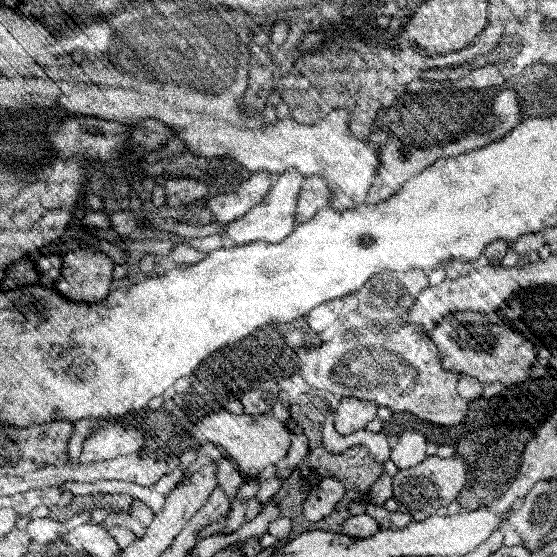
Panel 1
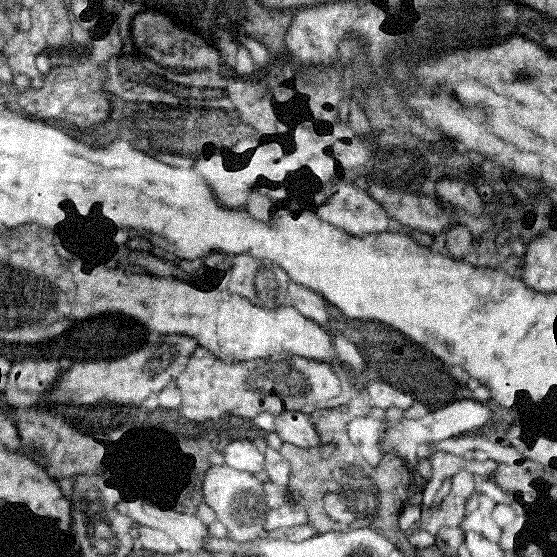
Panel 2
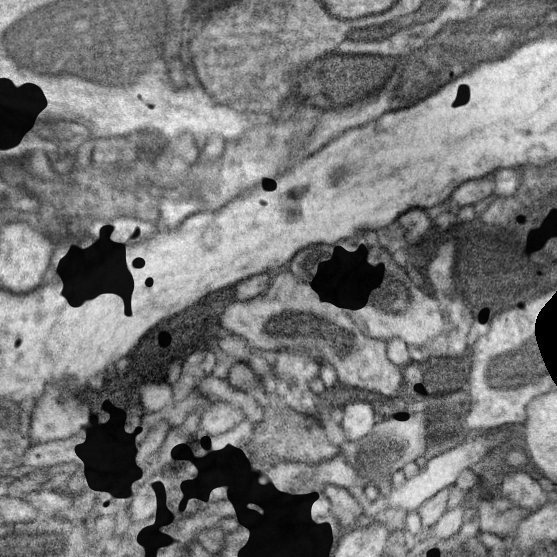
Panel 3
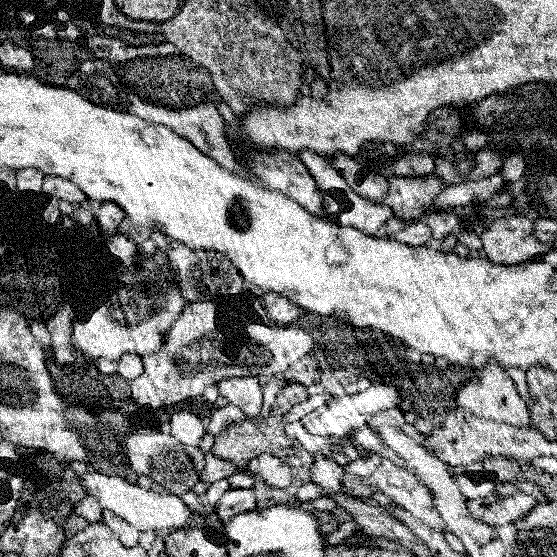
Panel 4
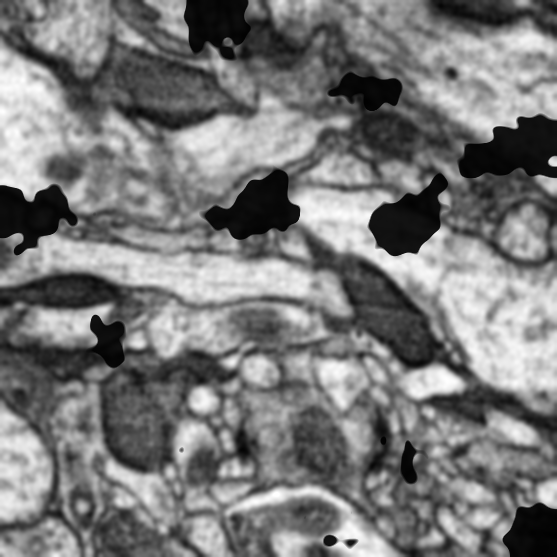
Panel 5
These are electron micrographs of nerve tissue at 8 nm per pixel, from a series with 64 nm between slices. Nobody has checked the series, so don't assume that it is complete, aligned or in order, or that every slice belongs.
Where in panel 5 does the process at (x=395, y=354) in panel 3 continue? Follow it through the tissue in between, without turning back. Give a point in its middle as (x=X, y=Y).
(x=135, y=343)

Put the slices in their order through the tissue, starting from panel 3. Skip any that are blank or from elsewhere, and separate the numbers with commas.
3, 4, 1, 2, 5

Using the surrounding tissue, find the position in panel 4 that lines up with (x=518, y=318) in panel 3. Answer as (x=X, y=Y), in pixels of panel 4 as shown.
(x=0, y=321)

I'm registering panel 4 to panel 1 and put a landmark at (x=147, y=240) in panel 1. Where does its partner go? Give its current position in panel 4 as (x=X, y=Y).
(x=452, y=216)

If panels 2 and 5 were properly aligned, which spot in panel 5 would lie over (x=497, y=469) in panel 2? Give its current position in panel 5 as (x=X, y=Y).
(x=470, y=444)

